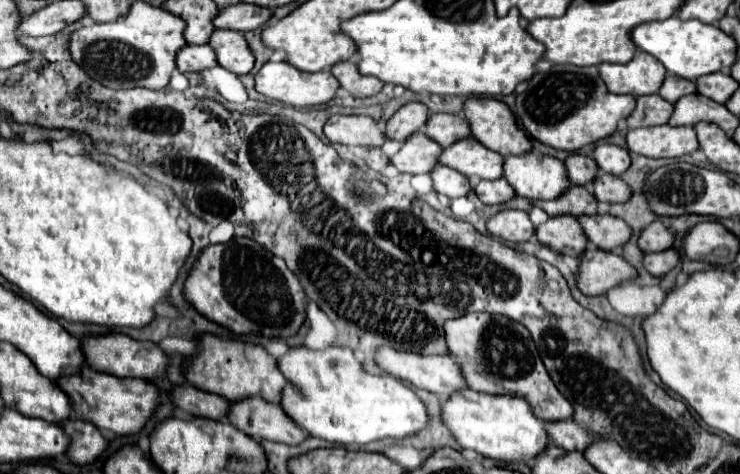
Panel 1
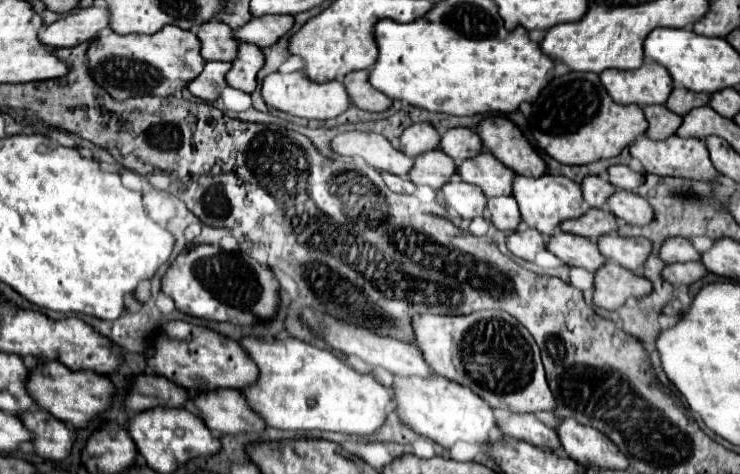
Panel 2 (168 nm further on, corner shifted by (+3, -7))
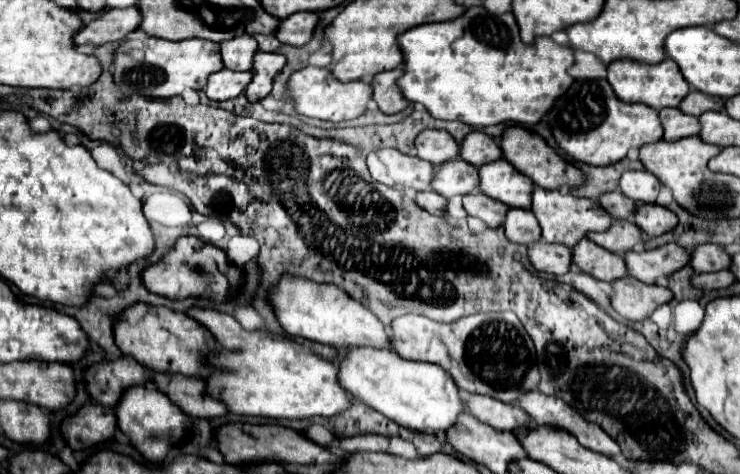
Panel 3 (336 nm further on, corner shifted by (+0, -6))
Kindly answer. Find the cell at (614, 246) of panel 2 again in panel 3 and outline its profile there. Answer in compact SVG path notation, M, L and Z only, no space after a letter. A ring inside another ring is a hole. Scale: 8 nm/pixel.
M666 243L656 249L630 249L622 257L628 273L642 283L656 283L660 277L688 265L688 249L676 243Z

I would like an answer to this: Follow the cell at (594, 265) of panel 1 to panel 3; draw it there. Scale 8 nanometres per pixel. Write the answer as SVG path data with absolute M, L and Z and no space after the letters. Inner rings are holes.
M630 275L612 281L612 307L628 321L646 319L658 305L672 299L672 293L660 285L646 285Z

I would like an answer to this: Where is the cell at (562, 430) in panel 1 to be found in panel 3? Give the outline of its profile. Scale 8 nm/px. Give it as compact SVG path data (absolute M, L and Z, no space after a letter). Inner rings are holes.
M468 393L464 395L464 399L468 399L468 413L494 429L518 431L522 427L532 427L530 415L514 403L500 403L498 399L488 399L486 395Z

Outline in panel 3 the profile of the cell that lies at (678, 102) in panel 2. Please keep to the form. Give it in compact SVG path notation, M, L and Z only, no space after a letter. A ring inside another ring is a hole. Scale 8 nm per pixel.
M690 91L678 105L678 109L686 115L694 115L698 117L700 113L704 111L710 111L710 109L716 109L716 111L722 111L724 109L724 99L722 97L714 97L714 95L704 95L700 91Z

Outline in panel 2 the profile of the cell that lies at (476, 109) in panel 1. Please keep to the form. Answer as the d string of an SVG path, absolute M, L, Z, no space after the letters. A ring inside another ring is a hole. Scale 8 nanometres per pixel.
M489 116L477 126L483 146L515 174L541 176L547 164L507 116Z

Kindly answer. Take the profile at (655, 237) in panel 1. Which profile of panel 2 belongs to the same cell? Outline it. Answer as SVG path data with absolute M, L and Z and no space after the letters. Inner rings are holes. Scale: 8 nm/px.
M669 238L669 240L665 240L665 244L659 250L659 256L663 258L665 264L701 260L701 254L685 238Z

